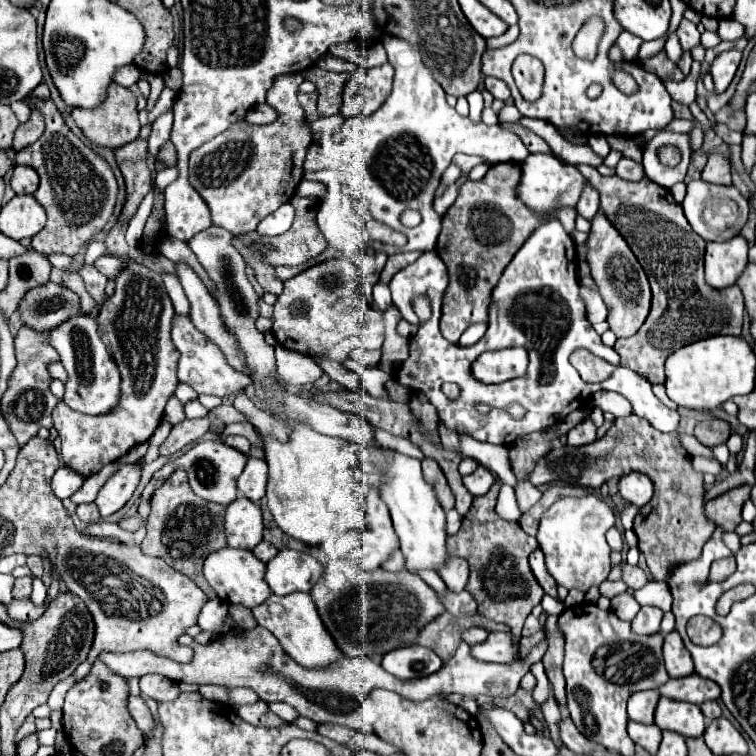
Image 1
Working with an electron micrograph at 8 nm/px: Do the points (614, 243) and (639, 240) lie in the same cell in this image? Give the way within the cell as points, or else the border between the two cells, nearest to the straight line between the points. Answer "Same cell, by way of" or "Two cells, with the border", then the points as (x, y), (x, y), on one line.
Two cells, with the border (600, 210), (605, 214), (608, 222), (623, 236), (627, 245), (629, 245), (635, 257), (637, 257), (637, 261), (639, 261), (647, 274), (652, 294)

